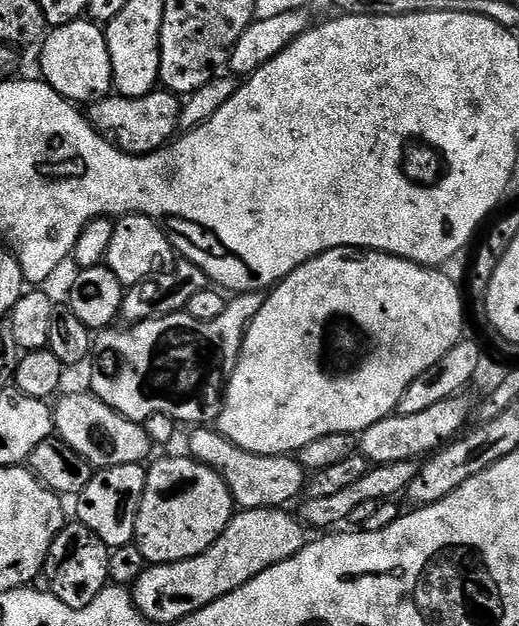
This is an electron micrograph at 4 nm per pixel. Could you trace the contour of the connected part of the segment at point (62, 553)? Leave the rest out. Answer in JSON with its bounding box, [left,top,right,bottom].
[43,523,110,607]

